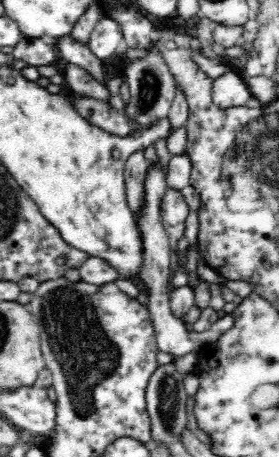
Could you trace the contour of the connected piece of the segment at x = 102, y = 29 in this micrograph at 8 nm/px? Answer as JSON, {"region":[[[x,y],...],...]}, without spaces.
{"region":[[[103,16],[89,36],[88,47],[97,58],[107,59],[125,51],[126,42],[118,22]]]}

